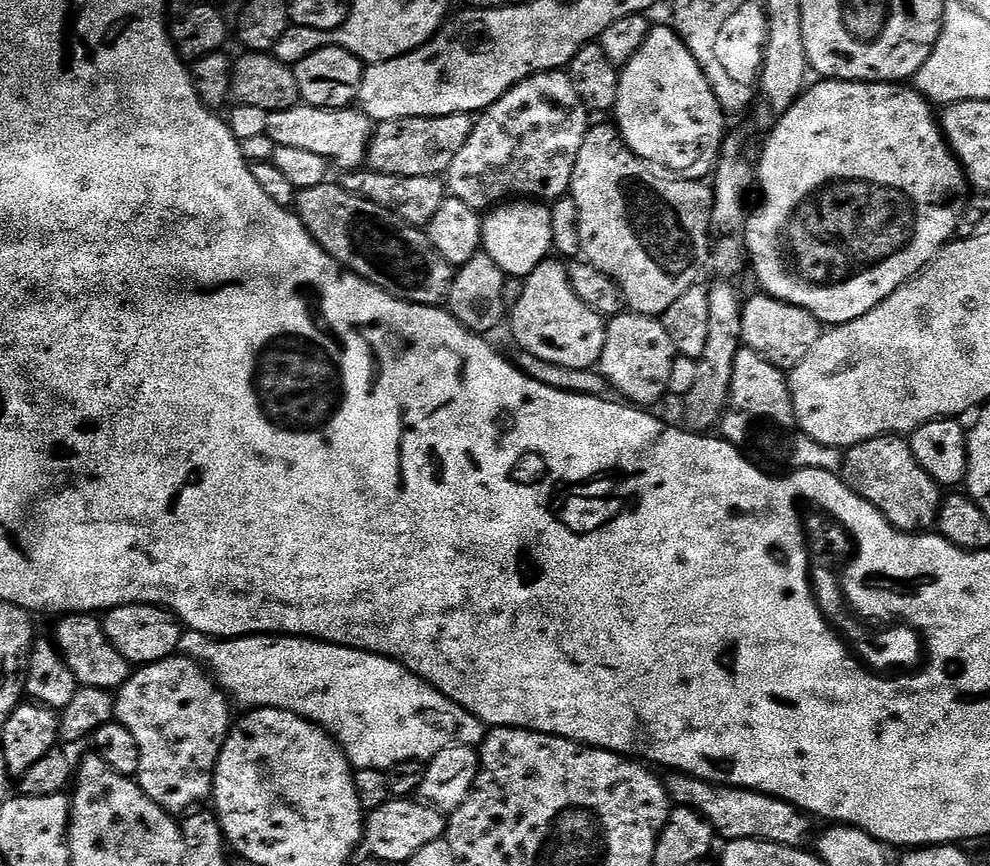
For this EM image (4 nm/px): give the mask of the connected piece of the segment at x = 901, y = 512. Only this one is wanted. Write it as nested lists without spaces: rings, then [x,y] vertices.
[[[903,435],[875,436],[873,440],[847,449],[844,452],[842,479],[899,531],[920,534],[935,525],[942,499],[941,485],[932,480],[922,466],[918,466],[911,443]]]

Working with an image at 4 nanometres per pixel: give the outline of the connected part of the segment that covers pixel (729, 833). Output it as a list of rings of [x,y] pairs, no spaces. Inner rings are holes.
[[[675,770],[667,773],[666,787],[673,805],[693,808],[701,816],[705,816],[712,823],[713,833],[717,837],[725,836],[725,841],[765,840],[787,848],[804,848],[807,840],[813,839],[813,817],[800,808],[795,808],[790,802],[779,800],[777,796],[752,792],[748,788],[731,788],[728,784],[715,784]]]

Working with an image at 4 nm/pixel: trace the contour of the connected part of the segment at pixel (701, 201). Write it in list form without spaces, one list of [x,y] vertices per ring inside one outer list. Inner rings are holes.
[[[593,123],[589,127],[586,142],[582,142],[582,150],[578,150],[578,162],[574,162],[570,199],[578,206],[583,259],[598,266],[598,270],[619,285],[624,303],[631,311],[643,316],[663,317],[664,312],[701,279],[700,260],[707,256],[709,259],[714,244],[710,235],[711,187],[704,180],[661,174],[653,165],[639,160],[626,146],[615,123]]]

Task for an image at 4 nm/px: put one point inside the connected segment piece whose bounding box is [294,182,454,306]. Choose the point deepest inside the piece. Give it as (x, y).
(363, 238)

